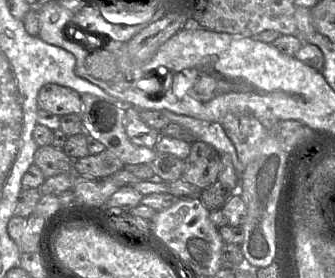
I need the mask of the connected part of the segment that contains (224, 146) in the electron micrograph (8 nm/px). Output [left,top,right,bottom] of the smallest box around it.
[158,110,244,186]

